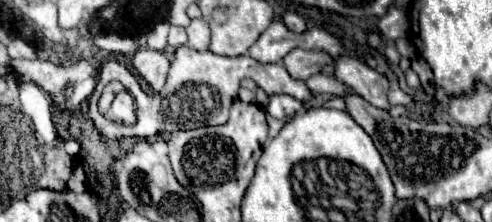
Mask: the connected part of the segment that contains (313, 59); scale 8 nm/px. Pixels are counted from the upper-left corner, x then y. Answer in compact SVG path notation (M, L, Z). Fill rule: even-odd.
M292 50L286 58L284 64L288 72L292 72L294 78L306 80L312 74L318 74L326 64L332 64L332 56L322 52L322 50Z

